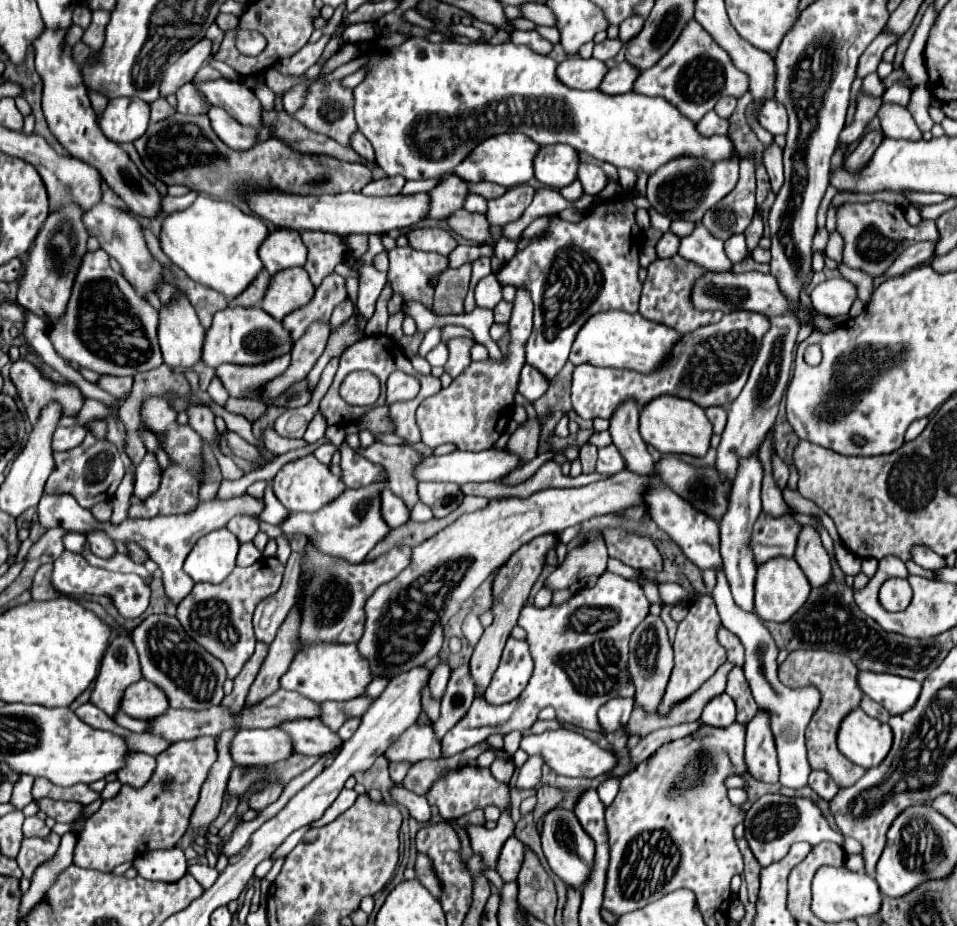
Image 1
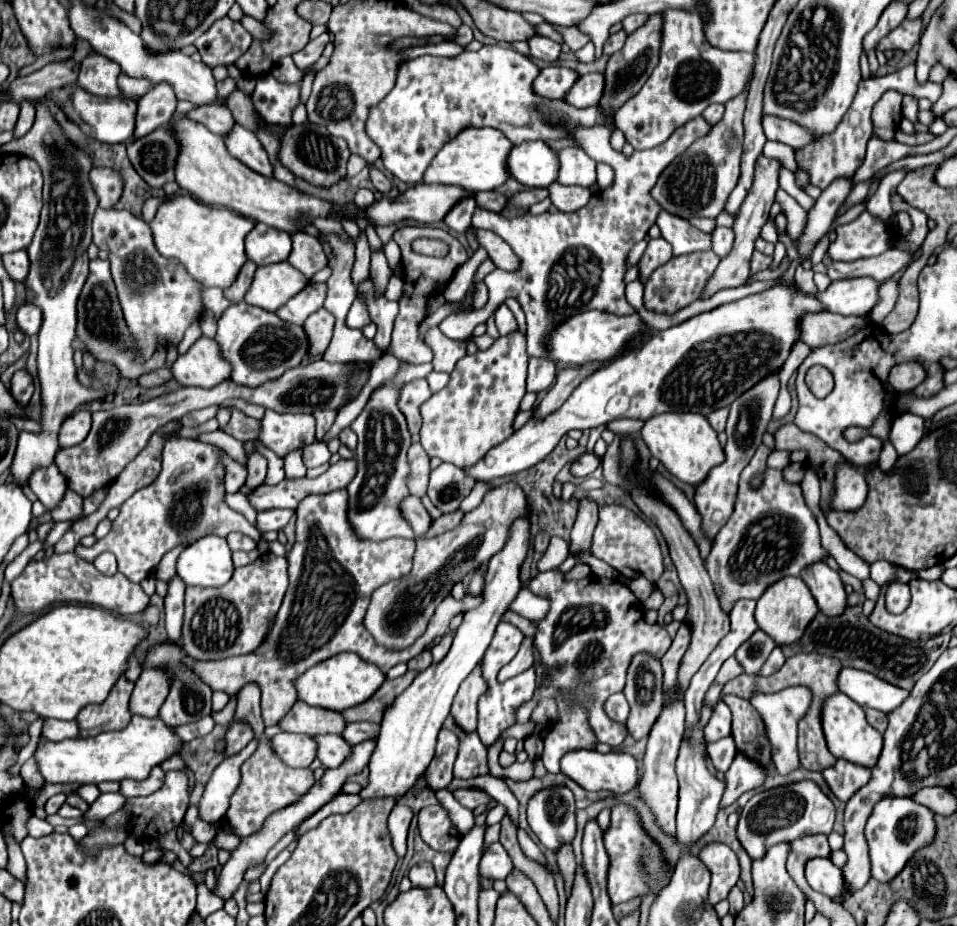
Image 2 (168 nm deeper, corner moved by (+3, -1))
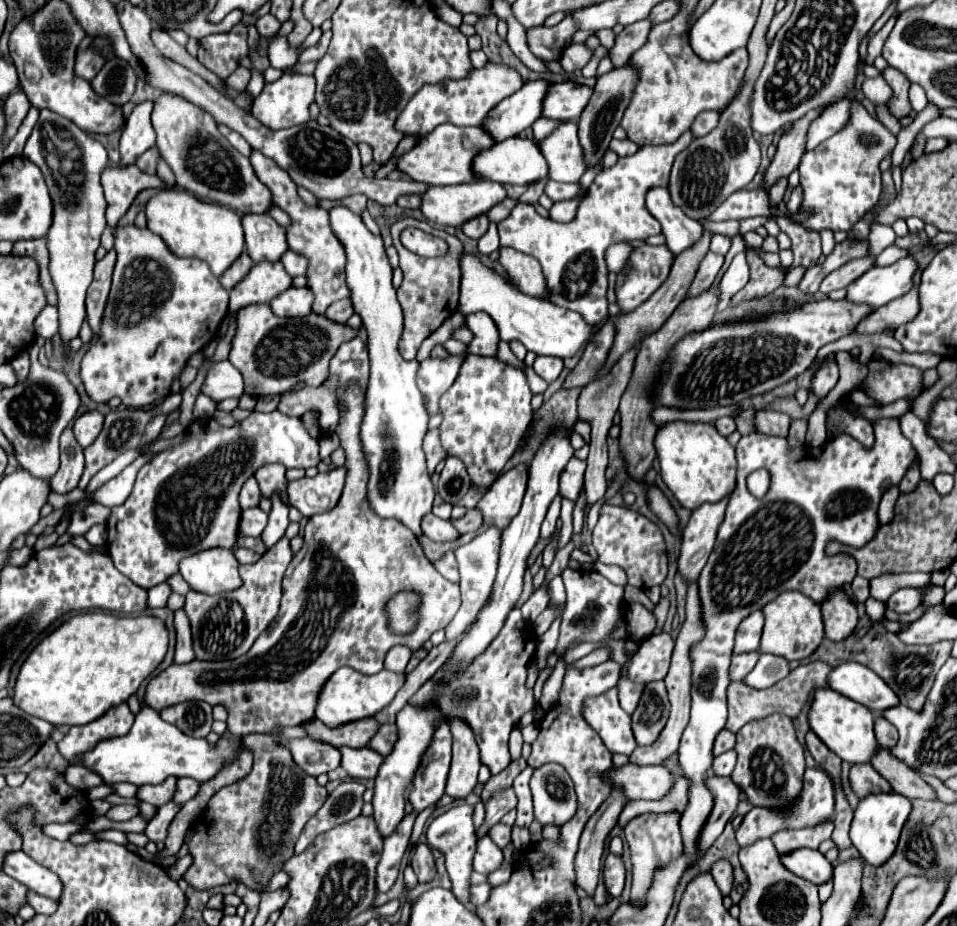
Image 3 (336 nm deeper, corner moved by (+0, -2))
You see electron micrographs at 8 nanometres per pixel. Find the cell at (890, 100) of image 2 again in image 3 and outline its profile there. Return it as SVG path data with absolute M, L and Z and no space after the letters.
M883 75L873 77L873 79L865 79L863 85L861 85L861 89L863 89L865 97L871 99L873 103L885 105L889 101L889 97L891 97L891 87L885 83Z

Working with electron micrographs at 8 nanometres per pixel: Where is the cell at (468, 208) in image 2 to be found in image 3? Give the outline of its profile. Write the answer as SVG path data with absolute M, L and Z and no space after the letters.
M481 215L481 217L475 217L475 219L467 221L467 223L463 223L461 229L463 229L463 233L465 233L467 237L471 237L471 239L479 239L479 237L485 235L487 225L489 225L487 215Z

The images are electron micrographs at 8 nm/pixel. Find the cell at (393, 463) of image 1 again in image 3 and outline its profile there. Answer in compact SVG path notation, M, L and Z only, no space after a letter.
M440 414L429 418L428 430L425 435L425 441L423 441L423 449L425 449L425 455L427 455L429 473L433 473L435 467L437 467L437 463L447 457L447 451L441 447L441 441L439 441L438 427L441 421L442 416Z

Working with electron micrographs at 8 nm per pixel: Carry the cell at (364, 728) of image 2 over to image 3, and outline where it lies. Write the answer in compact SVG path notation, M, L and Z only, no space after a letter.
M387 723L387 725L381 725L377 735L371 739L371 749L375 749L381 755L387 755L391 753L395 741L397 741L397 725Z

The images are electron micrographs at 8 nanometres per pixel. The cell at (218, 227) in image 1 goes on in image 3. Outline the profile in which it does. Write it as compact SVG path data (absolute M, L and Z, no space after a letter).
M165 189L153 195L145 205L147 229L157 233L179 257L197 257L209 263L219 277L239 257L245 247L241 215L223 205L205 203L183 189Z

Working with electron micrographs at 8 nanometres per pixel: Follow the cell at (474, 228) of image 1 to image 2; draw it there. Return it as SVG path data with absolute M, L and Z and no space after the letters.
M474 230L474 236L476 236L478 244L482 248L486 248L486 252L488 252L490 260L496 264L496 268L502 268L502 270L518 268L516 254L504 240L500 240L500 236L496 236L494 232L488 232L488 230Z

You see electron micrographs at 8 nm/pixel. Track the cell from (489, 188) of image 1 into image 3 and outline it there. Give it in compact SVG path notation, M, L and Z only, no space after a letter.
M507 197L503 203L499 203L499 205L495 205L489 213L487 213L487 217L489 217L489 221L495 221L495 223L499 223L499 221L503 221L509 213L511 213L511 209L517 205L517 199L511 199L511 197Z

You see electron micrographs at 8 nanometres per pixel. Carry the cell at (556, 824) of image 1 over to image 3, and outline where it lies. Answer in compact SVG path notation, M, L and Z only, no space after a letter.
M555 763L541 765L533 771L529 781L535 805L535 819L541 825L567 823L577 809L577 797L569 773Z

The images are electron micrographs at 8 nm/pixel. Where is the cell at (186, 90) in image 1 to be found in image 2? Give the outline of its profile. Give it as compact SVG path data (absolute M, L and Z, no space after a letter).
M206 104L206 106L192 108L186 116L190 120L196 120L196 122L204 124L210 132L214 132L218 136L224 136L234 124L228 108L226 106L216 106L216 104Z

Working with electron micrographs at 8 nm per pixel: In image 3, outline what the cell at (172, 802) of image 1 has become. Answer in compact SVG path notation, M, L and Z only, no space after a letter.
M183 777L183 779L177 781L177 793L175 793L173 801L177 801L177 803L183 805L183 803L187 803L189 799L193 799L193 797L197 795L197 791L199 791L199 783L197 783L195 779Z

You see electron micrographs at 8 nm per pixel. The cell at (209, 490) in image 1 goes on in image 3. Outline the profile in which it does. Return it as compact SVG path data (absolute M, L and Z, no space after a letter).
M283 537L279 543L276 543L253 565L241 565L239 567L239 575L243 577L243 585L235 591L227 591L227 593L219 593L219 595L203 595L197 591L189 591L187 593L187 601L185 601L185 613L189 617L191 623L191 631L193 631L193 649L199 661L225 661L225 659L237 659L241 655L245 655L253 641L267 629L267 625L275 619L277 611L279 611L279 601L281 601L281 579L283 573L287 569L287 565L293 559L293 551L289 547L289 539Z

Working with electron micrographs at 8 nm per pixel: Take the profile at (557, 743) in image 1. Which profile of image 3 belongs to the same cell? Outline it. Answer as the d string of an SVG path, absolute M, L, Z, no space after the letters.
M623 765L609 773L613 781L613 789L621 787L631 799L663 799L669 795L675 783L675 775L659 765L659 767L639 767L639 765Z

